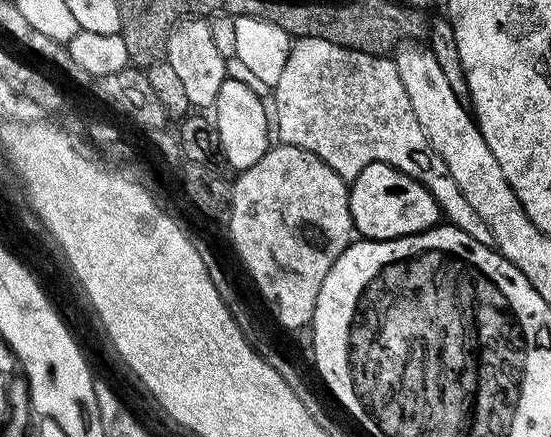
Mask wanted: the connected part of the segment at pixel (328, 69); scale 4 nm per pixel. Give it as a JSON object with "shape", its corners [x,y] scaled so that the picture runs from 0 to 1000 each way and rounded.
{"shape":[[[548,85],[528,96],[514,144],[512,172],[497,199],[505,245],[503,316],[514,330],[563,346],[633,419],[652,400],[657,382],[681,368],[701,373],[766,419],[766,428],[788,446],[800,490],[829,524],[846,529],[846,538],[868,547],[868,556],[895,558],[889,519],[853,474],[851,458],[824,419],[809,373],[802,373],[780,318],[773,318],[759,270],[751,265],[751,245],[744,245],[744,217],[737,217],[737,199],[730,199],[730,181],[722,181],[719,142],[710,128],[681,130],[657,117],[613,108],[613,98],[592,98],[592,89]]]}

